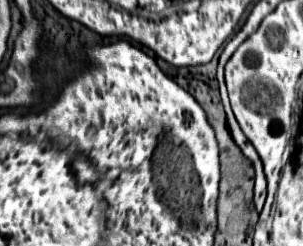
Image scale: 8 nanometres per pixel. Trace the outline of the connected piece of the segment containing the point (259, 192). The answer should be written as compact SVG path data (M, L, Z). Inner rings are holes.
M258 173L256 175L256 185L254 185L254 205L256 205L256 211L262 209L264 199L266 199L266 177L262 173Z

